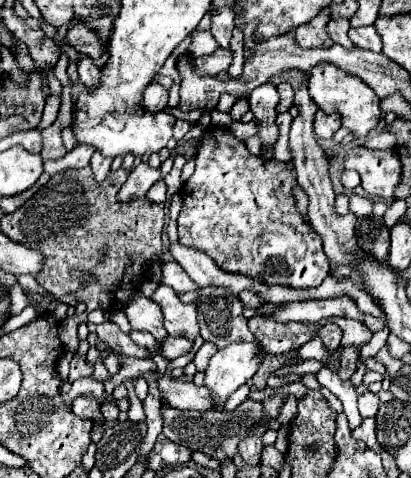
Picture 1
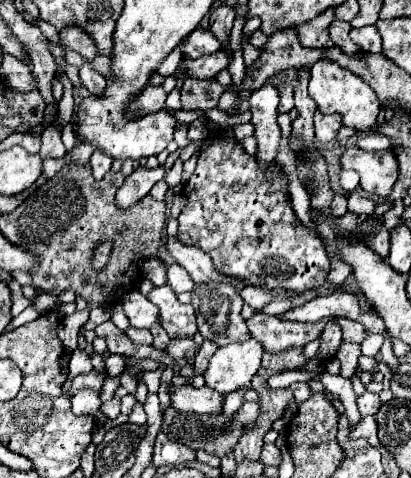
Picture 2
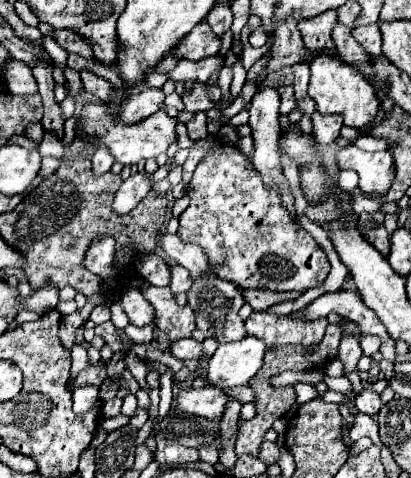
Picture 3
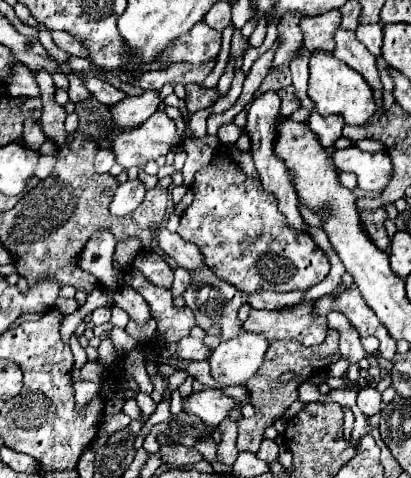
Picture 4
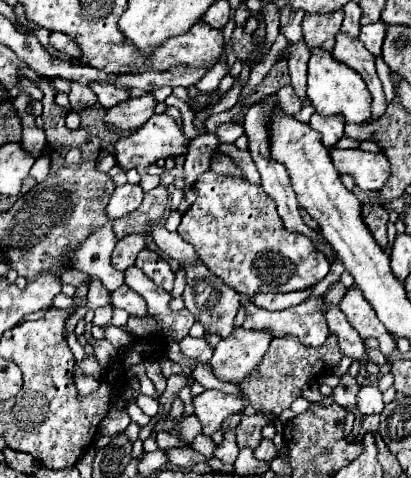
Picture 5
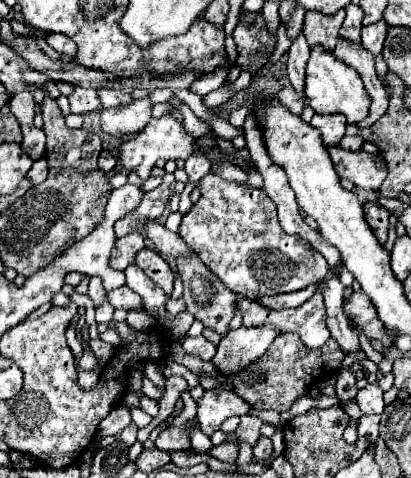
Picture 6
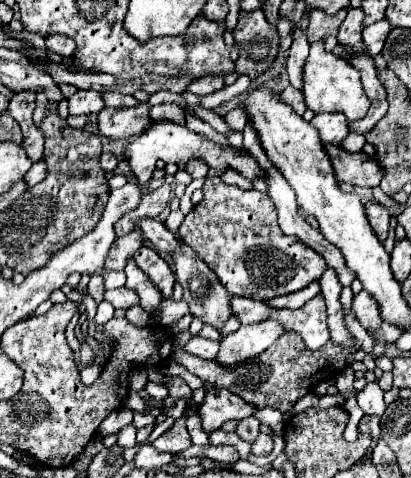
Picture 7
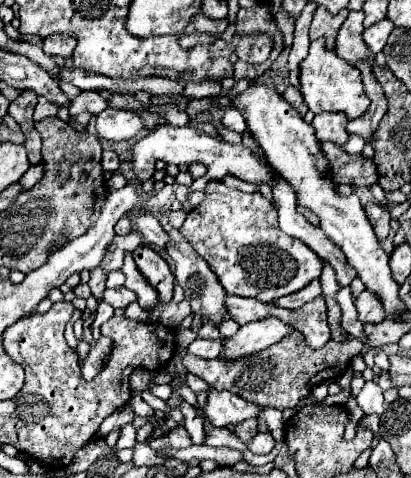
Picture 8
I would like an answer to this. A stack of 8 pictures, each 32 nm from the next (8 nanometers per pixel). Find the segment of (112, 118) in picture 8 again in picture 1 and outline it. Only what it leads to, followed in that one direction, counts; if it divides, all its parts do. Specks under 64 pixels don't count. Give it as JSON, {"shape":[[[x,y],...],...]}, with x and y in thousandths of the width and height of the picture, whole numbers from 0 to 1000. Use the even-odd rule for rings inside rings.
{"shape":[[[365,176],[345,197],[345,226],[355,234],[389,234],[404,226],[409,188],[394,176]]]}

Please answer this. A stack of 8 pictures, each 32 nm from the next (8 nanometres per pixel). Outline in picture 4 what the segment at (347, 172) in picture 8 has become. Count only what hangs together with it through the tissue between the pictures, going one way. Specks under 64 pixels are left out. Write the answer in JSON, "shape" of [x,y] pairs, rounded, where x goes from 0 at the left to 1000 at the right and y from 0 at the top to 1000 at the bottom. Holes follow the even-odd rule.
{"shape":[[[871,305],[818,314],[813,343],[822,360],[856,360],[871,372],[871,389],[891,402],[925,406],[954,372],[954,343],[939,318],[881,318]]]}

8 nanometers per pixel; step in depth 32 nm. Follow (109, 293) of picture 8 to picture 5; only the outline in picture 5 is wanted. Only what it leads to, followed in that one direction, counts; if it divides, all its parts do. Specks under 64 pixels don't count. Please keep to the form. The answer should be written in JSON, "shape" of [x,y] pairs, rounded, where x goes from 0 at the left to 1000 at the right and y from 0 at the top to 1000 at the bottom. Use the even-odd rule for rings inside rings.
{"shape":[[[307,594],[292,598],[287,607],[277,607],[277,615],[268,615],[268,623],[277,619],[277,644],[302,644],[311,657],[331,657],[331,661],[355,661],[355,636],[345,628],[341,615],[331,615],[326,607],[316,607]]]}

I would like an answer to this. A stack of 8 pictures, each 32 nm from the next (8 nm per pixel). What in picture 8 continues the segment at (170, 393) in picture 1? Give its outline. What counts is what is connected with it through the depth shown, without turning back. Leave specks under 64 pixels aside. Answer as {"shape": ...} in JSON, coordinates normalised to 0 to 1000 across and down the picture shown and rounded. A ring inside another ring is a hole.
{"shape":[[[516,812],[506,824],[506,845],[496,854],[496,866],[516,891],[545,895],[560,887],[584,887],[603,874],[628,874],[637,858],[642,849],[633,845],[603,841],[564,820],[550,820],[550,816],[530,820]]]}

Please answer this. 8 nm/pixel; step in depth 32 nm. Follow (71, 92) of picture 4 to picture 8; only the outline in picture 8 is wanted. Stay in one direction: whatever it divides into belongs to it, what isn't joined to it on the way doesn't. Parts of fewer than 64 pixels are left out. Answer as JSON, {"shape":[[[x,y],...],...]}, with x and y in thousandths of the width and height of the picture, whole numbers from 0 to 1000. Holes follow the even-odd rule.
{"shape":[[[200,192],[190,197],[170,218],[170,238],[185,243],[195,234],[224,234],[238,238],[243,230],[258,230],[263,213],[238,192]]]}

